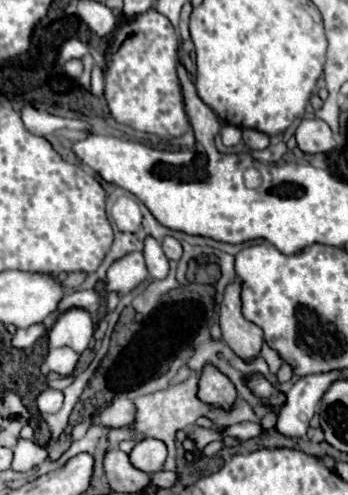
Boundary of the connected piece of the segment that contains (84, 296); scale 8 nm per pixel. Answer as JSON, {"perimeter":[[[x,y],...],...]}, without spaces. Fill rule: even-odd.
{"perimeter":[[[88,289],[88,291],[72,291],[72,293],[68,293],[62,299],[62,303],[60,303],[60,311],[72,309],[72,307],[80,307],[80,309],[88,309],[88,311],[98,309],[98,295],[96,295],[96,291]]]}

